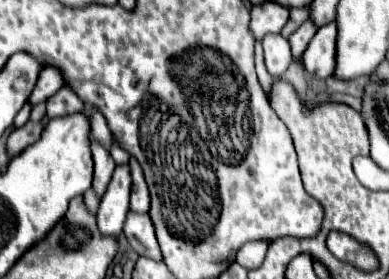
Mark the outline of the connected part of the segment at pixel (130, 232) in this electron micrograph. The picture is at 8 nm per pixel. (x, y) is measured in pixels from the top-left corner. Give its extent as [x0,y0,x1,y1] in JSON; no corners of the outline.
[124,212,162,260]

